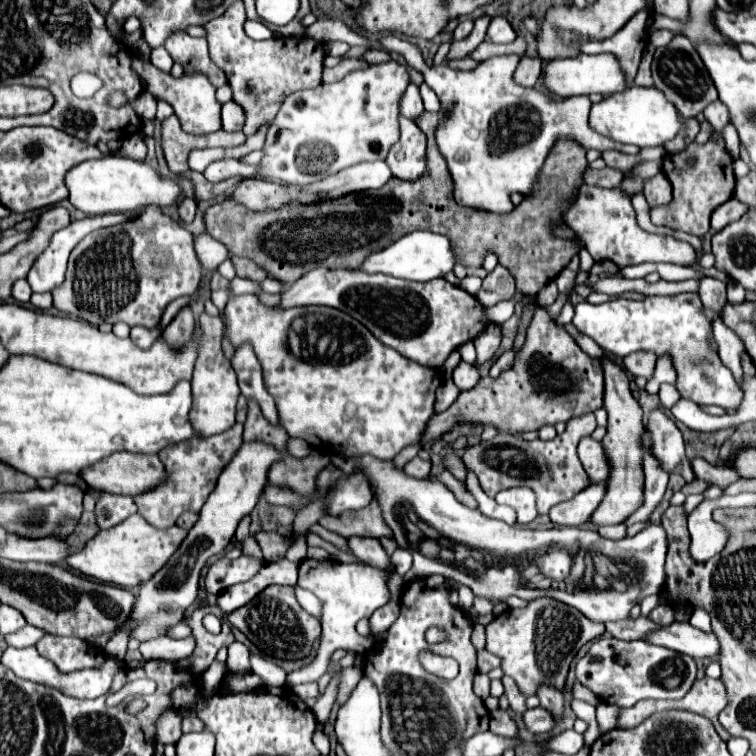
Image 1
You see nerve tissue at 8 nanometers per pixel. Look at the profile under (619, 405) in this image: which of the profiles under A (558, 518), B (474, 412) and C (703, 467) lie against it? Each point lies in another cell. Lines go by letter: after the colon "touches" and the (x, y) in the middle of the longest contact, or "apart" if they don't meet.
A: touches (599, 502)
B: touches (603, 381)
C: apart

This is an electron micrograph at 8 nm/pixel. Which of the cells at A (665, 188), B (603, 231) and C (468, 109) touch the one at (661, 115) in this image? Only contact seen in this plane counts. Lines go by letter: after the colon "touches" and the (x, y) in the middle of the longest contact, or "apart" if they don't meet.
A: apart
B: apart
C: touches (604, 135)

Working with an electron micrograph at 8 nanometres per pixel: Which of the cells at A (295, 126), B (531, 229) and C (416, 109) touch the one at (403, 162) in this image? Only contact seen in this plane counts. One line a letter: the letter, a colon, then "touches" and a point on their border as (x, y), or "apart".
A: touches (399, 138)
B: touches (425, 157)
C: touches (409, 118)

